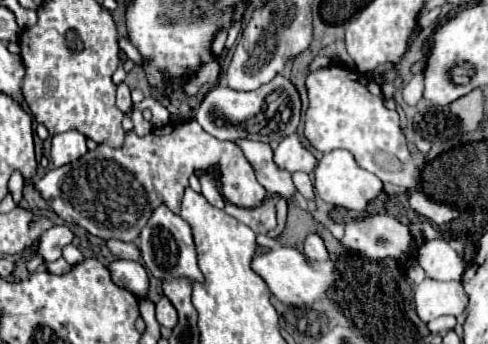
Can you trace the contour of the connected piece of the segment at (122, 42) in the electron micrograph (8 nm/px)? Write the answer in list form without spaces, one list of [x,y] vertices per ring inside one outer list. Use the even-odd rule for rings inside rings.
[[[120,37],[119,38],[119,47],[123,50],[128,56],[128,59],[131,59],[137,66],[142,66],[146,61],[139,54],[136,47],[134,47],[127,39]]]

